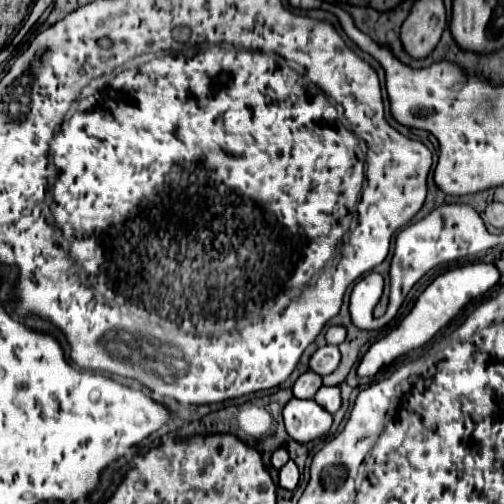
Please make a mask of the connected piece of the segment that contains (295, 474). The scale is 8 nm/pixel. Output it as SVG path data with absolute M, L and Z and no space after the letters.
M288 461L288 463L280 469L280 487L292 491L292 489L298 485L298 479L300 479L300 471L298 471L296 463L294 463L294 461Z

